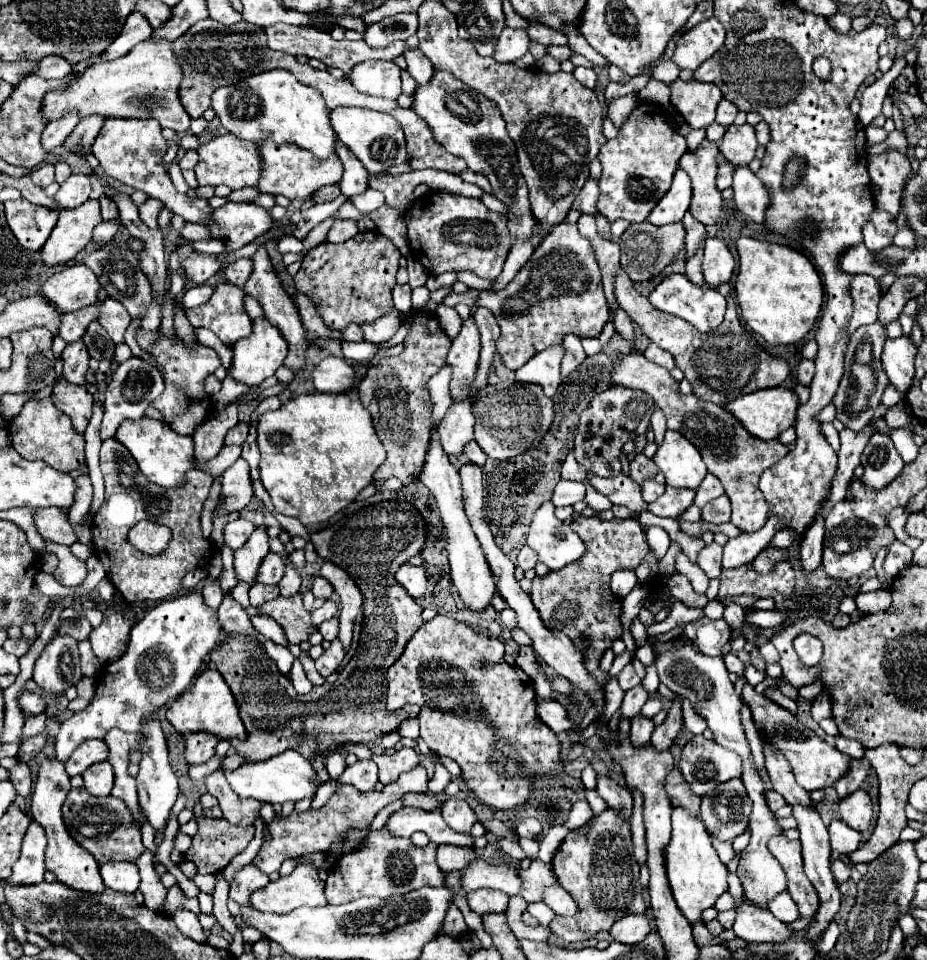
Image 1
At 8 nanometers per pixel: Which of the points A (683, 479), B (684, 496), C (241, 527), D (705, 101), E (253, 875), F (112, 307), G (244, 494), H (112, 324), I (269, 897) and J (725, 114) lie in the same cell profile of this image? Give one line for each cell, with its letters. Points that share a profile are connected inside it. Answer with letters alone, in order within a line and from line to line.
A
B
C
D
E
F H
G
I
J

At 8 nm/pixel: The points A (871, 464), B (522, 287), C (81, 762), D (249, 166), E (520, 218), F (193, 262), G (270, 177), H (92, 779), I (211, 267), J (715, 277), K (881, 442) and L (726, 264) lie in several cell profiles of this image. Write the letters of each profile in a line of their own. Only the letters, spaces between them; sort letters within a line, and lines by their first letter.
A K
B
C
D
E
F I
G
H
J L

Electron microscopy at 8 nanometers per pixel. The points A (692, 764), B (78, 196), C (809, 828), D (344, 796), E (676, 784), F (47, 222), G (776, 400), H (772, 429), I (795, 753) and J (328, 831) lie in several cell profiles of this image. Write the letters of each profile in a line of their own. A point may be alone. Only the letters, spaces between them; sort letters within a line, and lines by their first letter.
A
B
C
D J
E
F
G H
I

